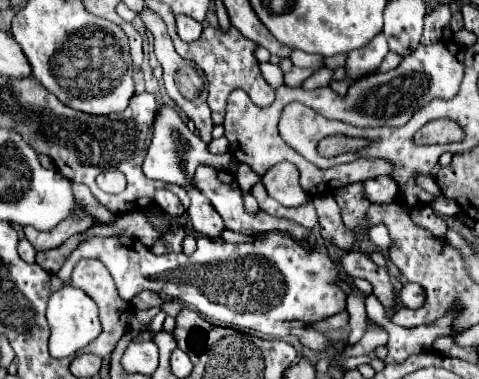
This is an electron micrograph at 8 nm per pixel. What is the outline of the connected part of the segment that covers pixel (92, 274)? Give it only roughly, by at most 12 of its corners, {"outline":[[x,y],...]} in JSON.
{"outline":[[80,260],[70,284],[98,306],[102,331],[89,353],[102,358],[128,332],[132,302],[120,300],[98,260]]}

